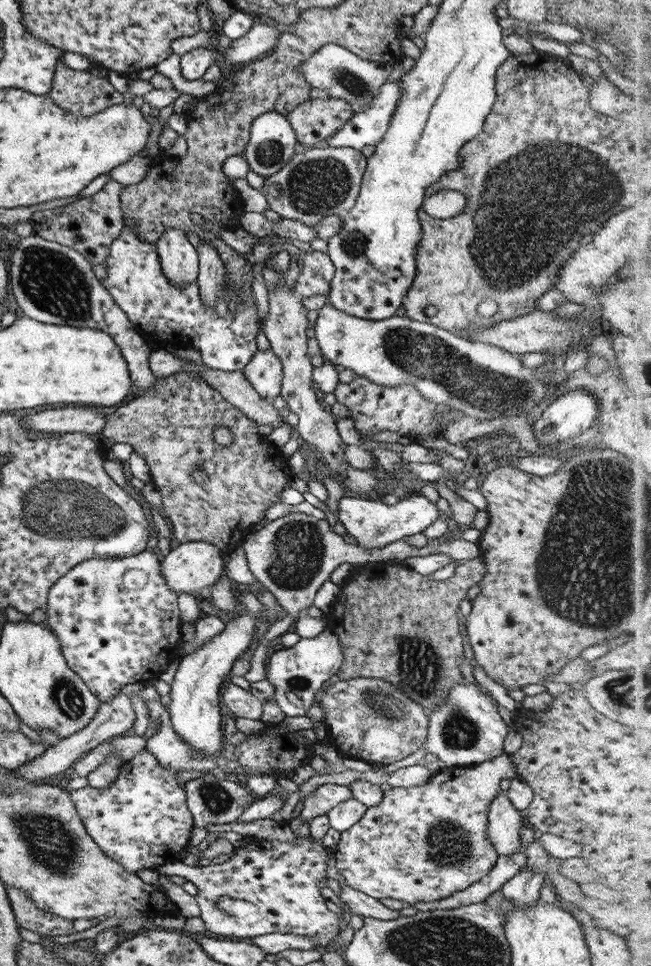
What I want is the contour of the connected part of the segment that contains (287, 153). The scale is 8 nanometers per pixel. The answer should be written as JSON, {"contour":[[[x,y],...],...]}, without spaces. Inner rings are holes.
{"contour":[[[260,114],[251,123],[242,154],[248,168],[262,177],[275,174],[293,155],[295,133],[282,114]]]}

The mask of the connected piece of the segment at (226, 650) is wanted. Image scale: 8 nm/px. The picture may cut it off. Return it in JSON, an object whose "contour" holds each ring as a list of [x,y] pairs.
{"contour":[[[281,606],[279,612],[264,607],[260,616],[249,613],[245,608],[235,614],[235,618],[224,624],[223,630],[203,641],[196,651],[179,658],[178,667],[171,680],[167,714],[171,730],[177,738],[185,742],[191,750],[199,754],[217,756],[221,750],[221,714],[219,714],[219,699],[221,688],[230,676],[230,668],[238,657],[247,650],[251,641],[255,640],[259,624],[265,620],[276,620],[285,615]]]}

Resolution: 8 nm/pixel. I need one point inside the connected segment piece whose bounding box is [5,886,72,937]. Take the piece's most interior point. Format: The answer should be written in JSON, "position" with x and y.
{"position":[27,915]}

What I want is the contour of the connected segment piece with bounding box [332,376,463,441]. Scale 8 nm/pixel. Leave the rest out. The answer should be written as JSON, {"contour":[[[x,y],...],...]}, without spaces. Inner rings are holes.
{"contour":[[[359,376],[351,382],[337,383],[332,392],[336,402],[347,407],[348,416],[353,420],[354,427],[367,436],[381,432],[381,430],[391,430],[415,441],[420,434],[429,434],[429,432],[434,432],[435,435],[441,434],[442,428],[449,420],[454,420],[460,414],[463,415],[450,406],[428,401],[409,383],[384,387]],[[435,414],[441,414],[441,420],[436,421],[433,418]]]}

